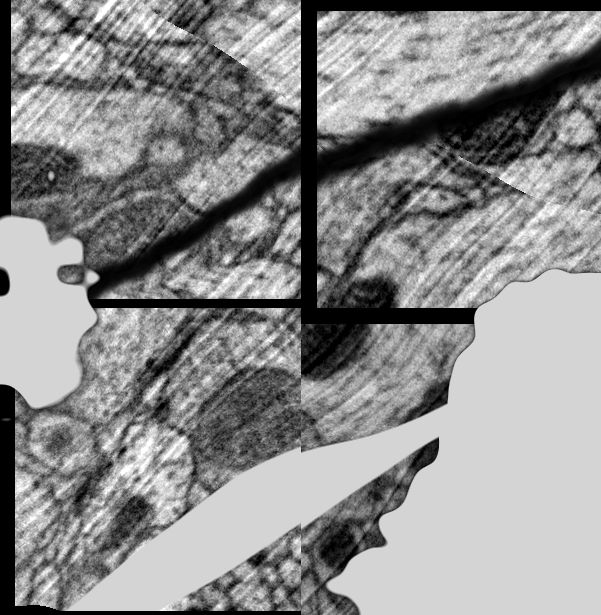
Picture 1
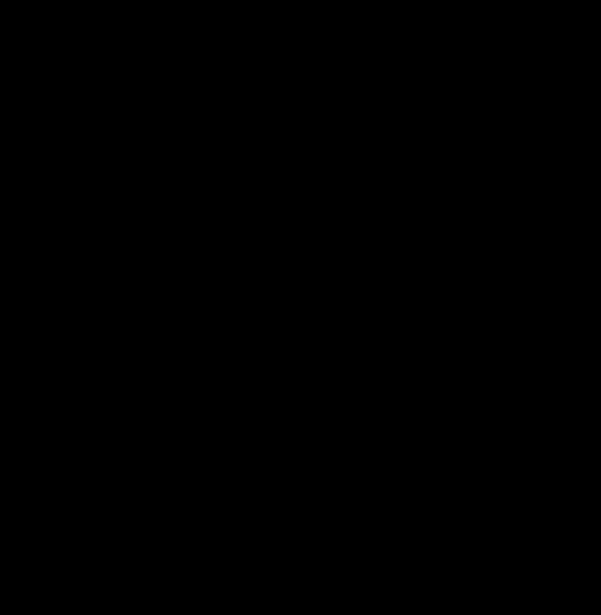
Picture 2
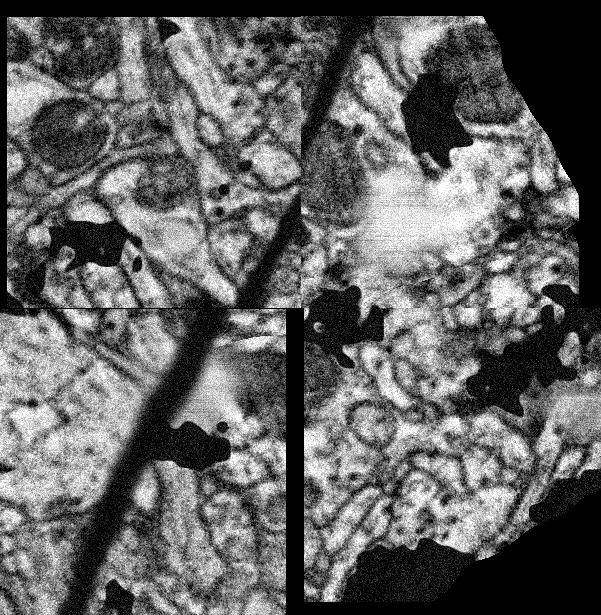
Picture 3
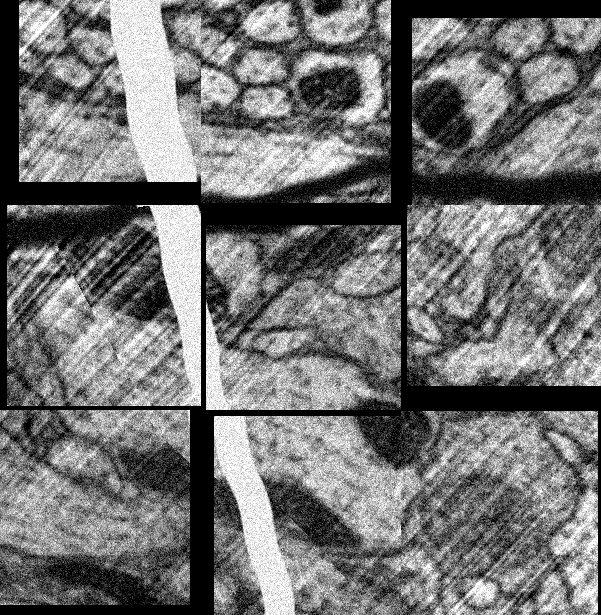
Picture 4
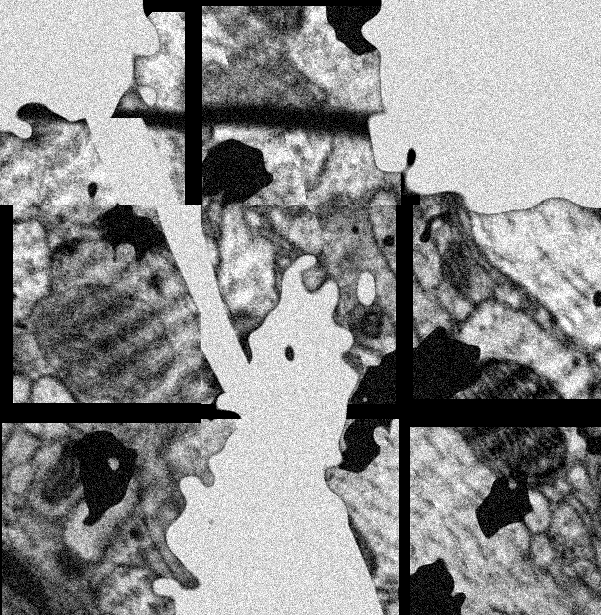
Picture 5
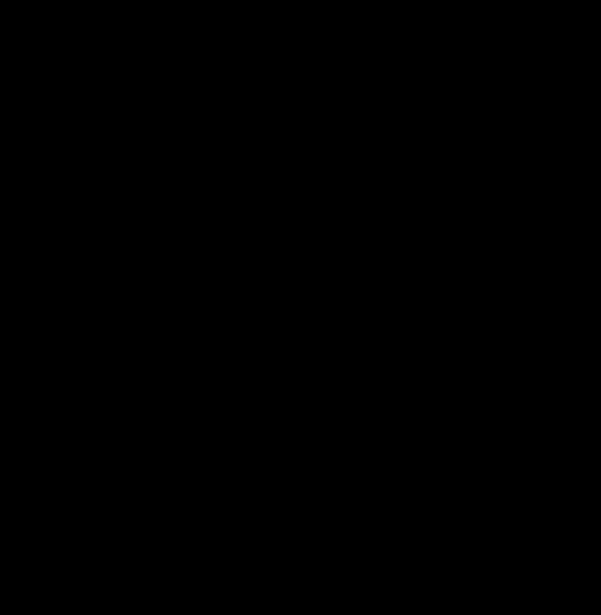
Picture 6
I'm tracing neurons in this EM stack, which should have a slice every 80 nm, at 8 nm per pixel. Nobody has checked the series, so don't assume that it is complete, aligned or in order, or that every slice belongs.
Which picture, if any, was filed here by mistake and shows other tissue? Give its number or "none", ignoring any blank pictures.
3

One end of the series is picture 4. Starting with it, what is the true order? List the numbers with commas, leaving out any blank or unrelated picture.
4, 1, 5

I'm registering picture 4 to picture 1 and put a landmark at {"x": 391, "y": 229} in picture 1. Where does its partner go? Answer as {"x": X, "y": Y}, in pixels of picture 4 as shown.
{"x": 322, "y": 361}

